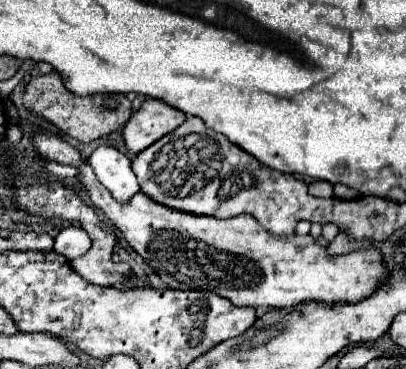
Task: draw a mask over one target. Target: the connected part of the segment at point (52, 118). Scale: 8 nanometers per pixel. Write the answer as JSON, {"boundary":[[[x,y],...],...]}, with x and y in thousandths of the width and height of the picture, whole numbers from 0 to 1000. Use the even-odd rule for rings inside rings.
{"boundary":[[[143,192],[74,214],[74,225],[64,230],[64,252],[59,252],[59,285],[79,306],[108,317],[118,333],[138,339],[158,366],[182,371],[202,388],[271,366],[276,355],[305,344],[325,312],[325,279],[310,257],[227,257],[227,263],[192,268],[182,252],[172,252],[158,236]]]}

